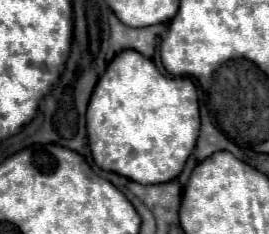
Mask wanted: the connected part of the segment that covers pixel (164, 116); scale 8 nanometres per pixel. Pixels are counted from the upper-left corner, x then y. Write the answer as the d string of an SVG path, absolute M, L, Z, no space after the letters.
M123 50L99 78L87 108L87 138L99 168L117 172L139 184L163 184L177 178L199 136L197 87L189 78L163 76L157 66L135 50Z

